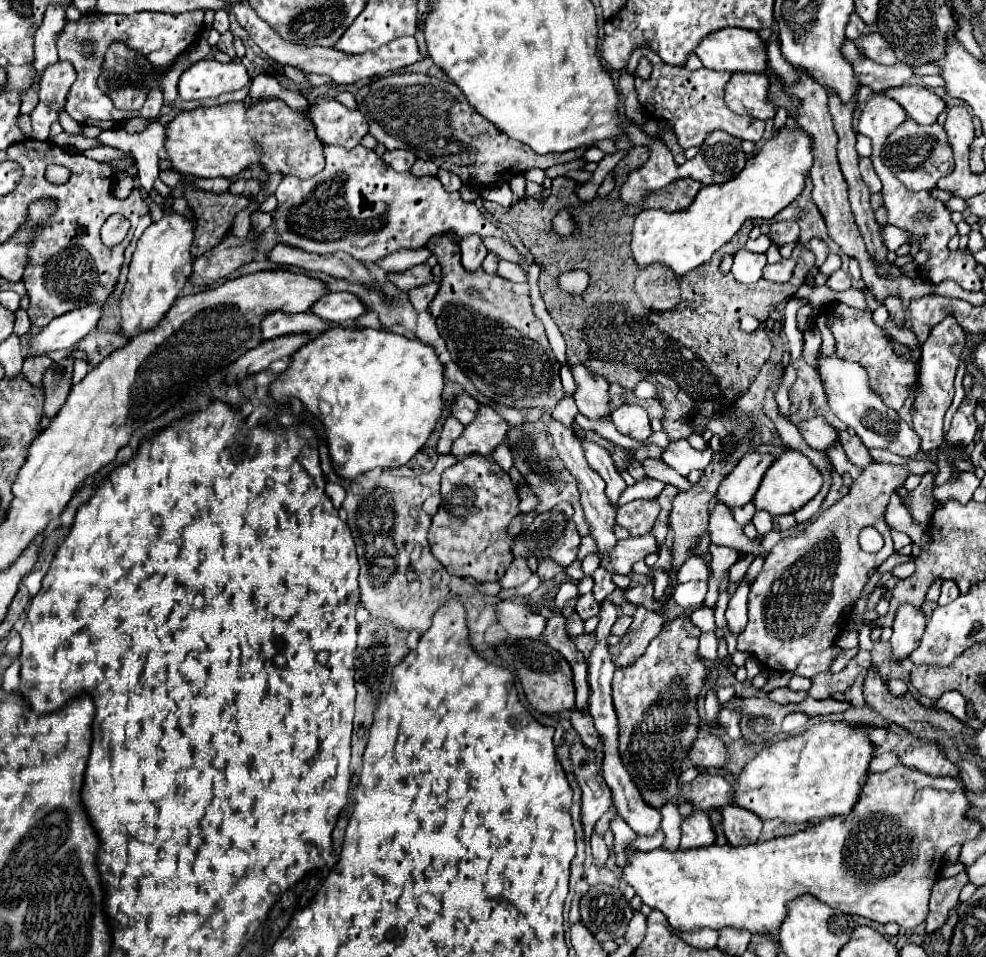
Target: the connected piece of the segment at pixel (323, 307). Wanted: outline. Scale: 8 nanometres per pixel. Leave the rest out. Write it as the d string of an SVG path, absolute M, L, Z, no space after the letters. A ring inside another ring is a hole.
M325 293L313 307L311 313L315 313L321 319L343 323L347 319L357 319L365 313L363 303L351 295L351 293Z

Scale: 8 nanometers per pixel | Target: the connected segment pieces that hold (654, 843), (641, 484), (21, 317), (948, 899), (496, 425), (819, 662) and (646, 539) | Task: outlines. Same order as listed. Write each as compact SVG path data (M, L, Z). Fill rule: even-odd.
M657 831L655 837L637 837L637 839L627 847L627 853L633 851L633 849L653 851L653 849L659 849L663 843L665 843L665 833L663 833L663 831Z
M645 477L643 481L636 482L633 486L625 489L619 498L617 506L620 507L635 499L656 499L664 487L663 482Z
M17 309L15 311L15 315L17 315L17 319L15 319L15 333L21 337L21 335L25 335L27 331L29 331L29 327L31 327L31 323L29 323L29 317L27 317L27 313L25 313L25 309Z
M959 873L949 879L937 879L933 885L931 901L929 901L929 915L925 919L927 933L933 933L937 927L941 927L949 915L951 909L959 903L959 891L967 883L967 875Z
M481 405L473 423L465 425L463 433L451 447L453 457L467 457L467 455L483 455L489 457L497 445L505 441L509 425L499 417L499 413L491 405Z
M833 645L829 651L823 651L823 653L817 653L817 655L807 655L807 657L799 663L799 667L793 671L793 675L811 677L811 675L815 675L815 673L829 671L839 653L841 653L841 649L839 649L837 645Z
M643 535L643 537L629 537L625 541L617 541L617 547L613 547L613 551L609 551L611 555L601 555L601 563L599 567L607 569L609 573L617 571L621 575L627 575L631 571L631 565L635 561L641 561L645 559L645 555L657 551L655 547L655 539L653 535Z

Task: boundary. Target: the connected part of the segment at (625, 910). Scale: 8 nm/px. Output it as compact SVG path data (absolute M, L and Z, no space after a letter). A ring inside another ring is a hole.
M593 885L581 897L581 921L597 941L621 941L633 909L619 887Z

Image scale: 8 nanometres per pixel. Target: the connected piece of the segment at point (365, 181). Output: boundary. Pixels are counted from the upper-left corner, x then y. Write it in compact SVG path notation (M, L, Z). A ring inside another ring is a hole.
M325 145L325 159L327 165L321 173L307 181L299 181L295 177L283 177L279 183L279 203L273 213L253 213L251 215L251 229L247 237L235 237L233 233L227 235L213 251L207 251L205 255L197 257L193 263L193 283L195 287L207 285L213 287L217 281L225 279L229 273L239 269L241 265L253 261L255 257L267 257L269 251L277 243L285 243L291 247L299 247L309 253L335 253L345 251L357 261L373 263L389 253L401 251L401 249L421 249L433 235L449 233L453 231L459 237L477 233L481 237L501 237L507 241L507 235L497 229L491 221L483 217L483 213L473 205L461 199L459 193L447 193L437 177L413 177L409 171L397 173L393 171L373 149L367 149L363 145L357 145L353 149L337 147L337 145Z

